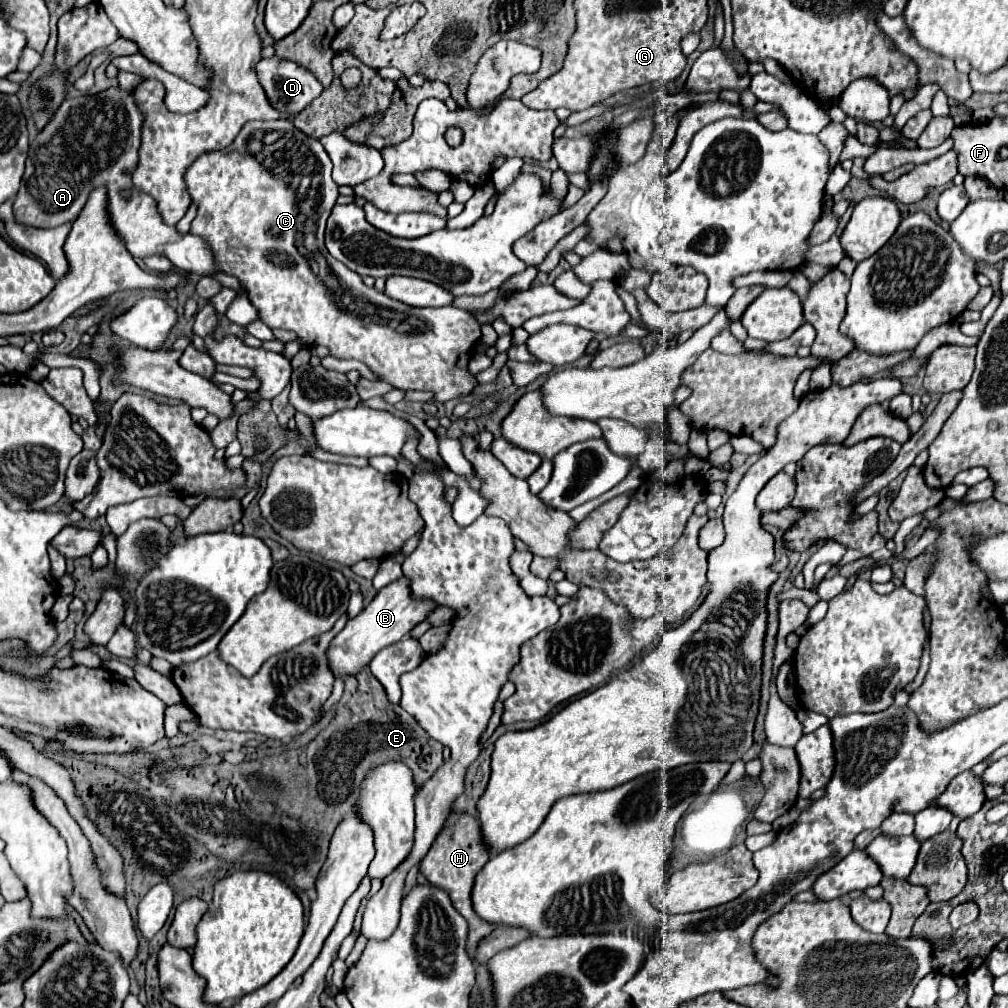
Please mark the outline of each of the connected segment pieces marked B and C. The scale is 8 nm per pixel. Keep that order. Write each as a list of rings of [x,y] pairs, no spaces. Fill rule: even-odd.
[[[405,577],[383,587],[377,593],[377,597],[357,617],[349,619],[345,629],[331,641],[327,649],[327,659],[333,675],[343,679],[349,677],[349,673],[359,673],[363,667],[367,667],[367,663],[375,657],[377,651],[407,637],[409,631],[417,623],[421,623],[427,617],[427,613],[435,607],[437,605],[431,601],[413,601],[409,591],[409,581]]]
[[[277,119],[277,121],[249,121],[243,125],[243,129],[239,131],[239,135],[235,137],[235,141],[219,151],[209,151],[209,153],[201,153],[191,167],[185,171],[185,185],[189,189],[189,195],[193,199],[193,203],[197,203],[197,217],[191,223],[191,233],[197,237],[203,237],[209,245],[209,249],[213,249],[213,257],[217,257],[217,265],[221,265],[221,271],[227,275],[233,275],[239,279],[239,283],[247,289],[249,301],[257,307],[259,311],[259,319],[267,325],[267,327],[283,327],[289,331],[295,331],[297,337],[301,341],[305,341],[307,347],[327,347],[329,353],[337,359],[357,359],[361,363],[365,363],[381,381],[391,383],[397,389],[417,389],[417,391],[433,391],[437,397],[437,401],[445,403],[457,397],[465,397],[473,391],[475,377],[467,371],[467,363],[469,357],[473,353],[473,345],[475,341],[481,337],[481,327],[475,321],[475,317],[459,307],[447,305],[447,307],[409,307],[405,303],[399,303],[391,297],[387,297],[385,293],[379,293],[377,289],[369,289],[361,277],[357,273],[353,273],[347,265],[343,265],[341,261],[337,261],[325,247],[325,225],[327,225],[327,217],[337,201],[339,195],[339,187],[337,183],[331,179],[331,171],[333,171],[333,163],[329,161],[329,155],[325,153],[323,145],[317,139],[307,137],[305,133],[301,133],[289,119]],[[295,191],[303,191],[303,197],[299,197]],[[305,239],[315,239],[315,251],[307,251],[305,249]]]

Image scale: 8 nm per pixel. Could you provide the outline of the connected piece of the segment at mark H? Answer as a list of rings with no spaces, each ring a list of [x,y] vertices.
[[[463,811],[463,813],[451,813],[445,827],[441,829],[441,833],[437,835],[437,839],[433,841],[429,853],[423,857],[419,871],[423,873],[425,879],[429,879],[433,885],[447,889],[451,895],[451,901],[455,905],[455,909],[467,919],[469,923],[469,945],[467,945],[467,953],[471,957],[473,953],[473,945],[477,945],[477,941],[481,937],[485,937],[487,933],[493,931],[493,925],[481,921],[473,907],[471,907],[471,887],[473,887],[473,879],[475,875],[481,871],[481,867],[489,861],[489,851],[483,847],[481,843],[481,831],[479,831],[479,823],[477,819]]]

